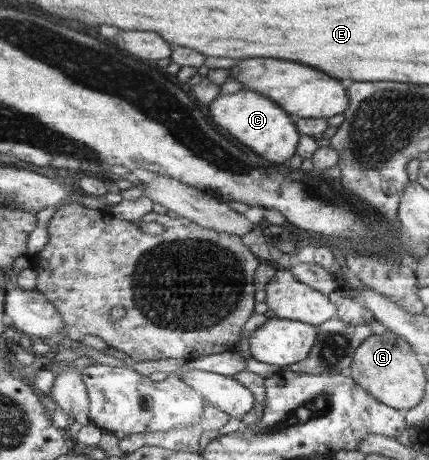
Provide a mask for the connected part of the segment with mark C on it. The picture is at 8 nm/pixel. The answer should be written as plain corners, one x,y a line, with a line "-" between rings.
245,89
233,94
219,95
209,106
210,116
221,130
227,130
241,144
251,148
271,165
286,167
290,158
297,155
301,133
293,116
273,99

